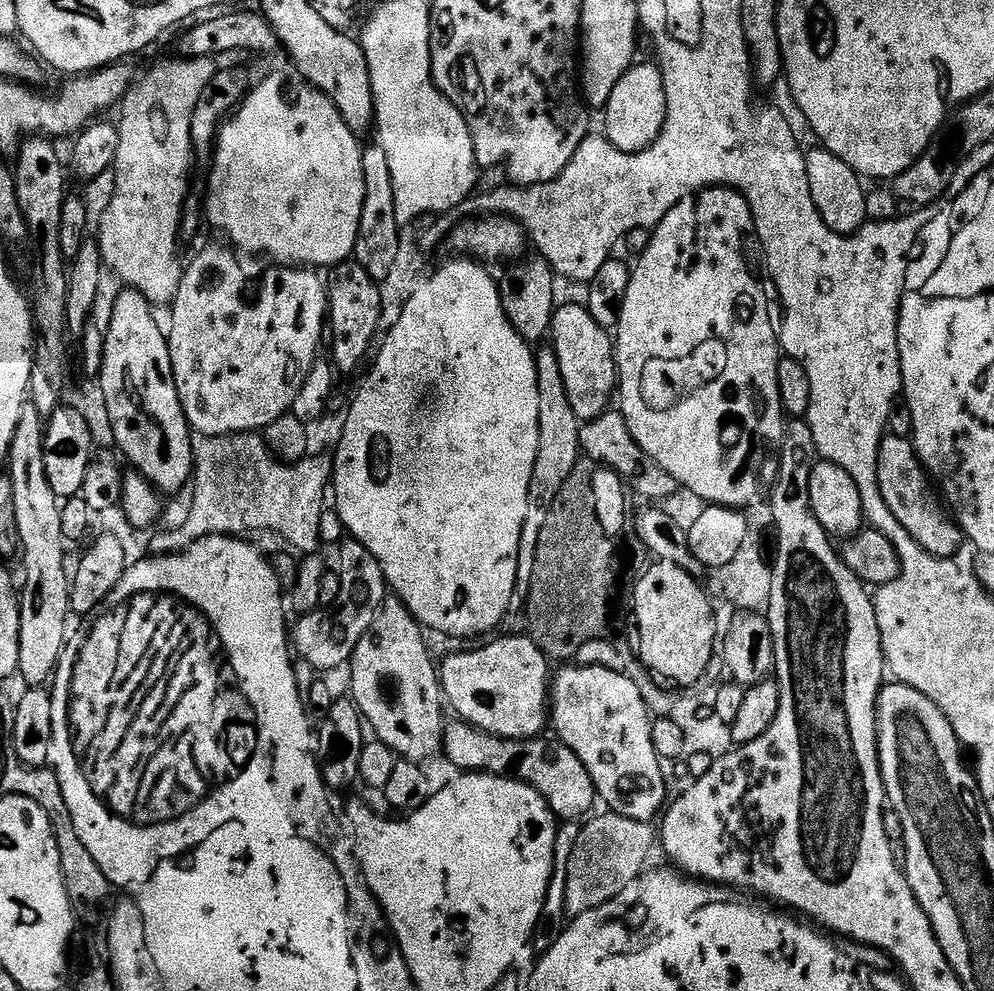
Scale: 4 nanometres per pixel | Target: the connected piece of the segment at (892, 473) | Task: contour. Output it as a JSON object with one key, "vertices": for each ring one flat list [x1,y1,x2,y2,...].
{"vertices":[[888,434,880,441,878,486,894,518,898,518,900,525,920,543,929,556,952,558,957,555,955,552,966,544,964,531,942,503,933,481,924,471,924,465,916,457,916,448,911,439]]}

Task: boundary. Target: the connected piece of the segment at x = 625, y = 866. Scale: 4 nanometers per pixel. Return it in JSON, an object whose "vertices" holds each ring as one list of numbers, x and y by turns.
{"vertices":[[615,814,607,815,593,815,577,834,572,853,567,853,568,873,563,876,562,884,564,904,572,914,589,912,591,908,602,906,622,894,622,890,626,890,626,886,630,886,630,882,645,871,647,864,644,863,652,852,652,843,657,843,658,836,654,828,652,832,651,823]]}

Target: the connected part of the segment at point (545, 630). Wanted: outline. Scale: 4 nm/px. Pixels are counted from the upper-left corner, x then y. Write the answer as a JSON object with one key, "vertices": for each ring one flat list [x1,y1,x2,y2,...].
{"vertices":[[585,459,566,478,562,490,556,495,552,509,538,534,538,546,531,557,532,589,528,592,527,635,553,661,571,661,586,642,603,639,608,624,608,608,612,600,603,596,611,591,609,573,618,568,616,551,620,548,620,535,624,532,624,492,626,485,617,472,603,464]]}

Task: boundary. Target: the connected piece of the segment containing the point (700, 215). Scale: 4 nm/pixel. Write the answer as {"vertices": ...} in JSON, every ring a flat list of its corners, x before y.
{"vertices":[[717,186,714,188,706,188,702,192,695,193,691,198,678,202,678,206,674,206,666,214,666,218,662,218,662,222,657,224,652,232,652,241,650,246,646,246,646,250,635,261,634,267,631,269,632,277,630,278,630,286,626,290,626,298,624,305,620,308,620,321,614,329,614,355,616,357,616,371,618,373,618,405,619,411,622,413,624,421,628,423,630,434,638,442,638,446,642,446,642,450,646,450,646,454,656,465,662,470,666,470,666,474,670,474,676,479,677,485,681,489,689,488,694,495,700,500,708,500,709,505,723,506,726,508,743,509,743,504,748,504,760,492,760,475,763,474,768,482,775,481,776,470,778,467,778,453,780,451,780,441,784,438,784,425,786,423,786,413,784,407,780,405,780,391,778,390,778,366,782,359,782,349,778,339,778,328,772,324,772,316,768,313,768,296,764,293,764,284,760,281,760,276,756,271,762,268,762,249,760,241,756,239,756,223,752,217,750,206,746,202,746,198,741,192,735,192,733,188]]}

